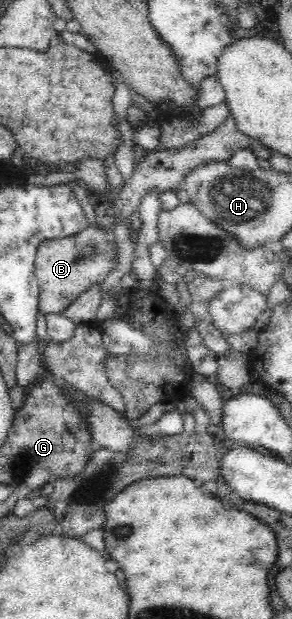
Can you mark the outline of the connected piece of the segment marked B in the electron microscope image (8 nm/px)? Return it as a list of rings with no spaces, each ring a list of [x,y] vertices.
[[[87,222],[87,227],[78,234],[69,235],[66,238],[47,239],[39,243],[34,261],[34,275],[39,283],[39,307],[41,314],[60,314],[71,303],[74,303],[83,291],[98,285],[106,275],[117,265],[118,250],[114,243],[111,229],[101,227],[98,223]]]

